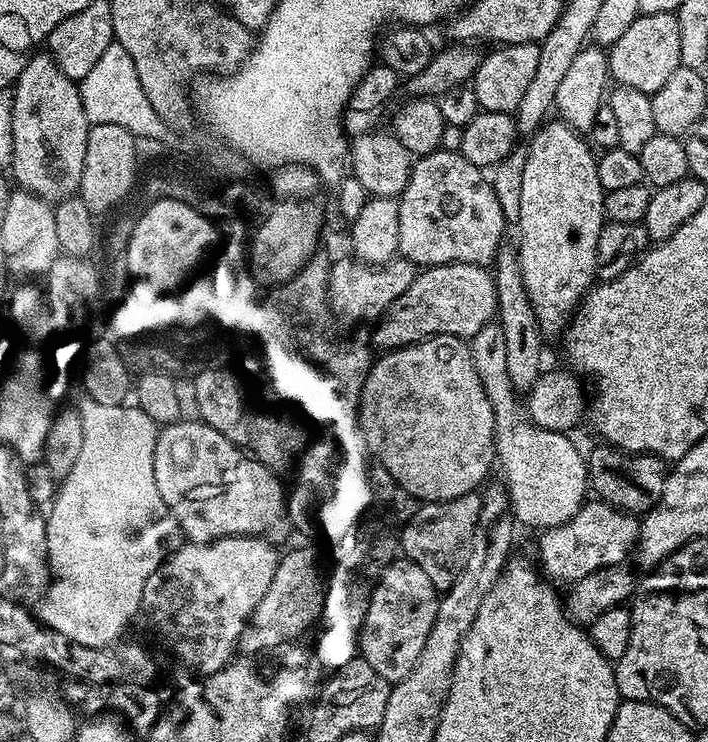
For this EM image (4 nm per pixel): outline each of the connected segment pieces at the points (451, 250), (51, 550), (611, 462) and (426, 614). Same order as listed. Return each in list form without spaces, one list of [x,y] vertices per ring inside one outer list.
[[[443,150],[421,156],[413,163],[410,182],[406,182],[406,190],[398,198],[398,246],[400,247],[399,255],[417,266],[431,266],[434,264],[482,264],[491,265],[495,261],[497,254],[500,253],[501,244],[505,243],[504,236],[504,208],[500,205],[500,196],[492,189],[492,184],[487,180],[485,169],[474,166],[460,152],[445,152]]]
[[[87,398],[81,399],[78,407],[82,414],[82,451],[78,454],[78,462],[74,462],[74,470],[56,490],[56,501],[51,508],[47,509],[46,519],[48,521],[48,565],[52,571],[52,581],[48,583],[48,589],[40,597],[35,605],[34,612],[40,623],[47,628],[53,628],[58,634],[64,634],[75,644],[90,646],[91,648],[108,648],[128,628],[128,623],[140,612],[142,602],[142,589],[146,587],[146,578],[158,570],[161,562],[168,559],[182,543],[182,533],[178,522],[172,511],[162,502],[162,494],[158,494],[158,482],[154,482],[154,450],[156,449],[156,438],[158,426],[142,410],[127,403],[118,406],[102,406],[98,402]]]
[[[600,446],[591,453],[587,453],[588,482],[591,491],[605,504],[619,508],[621,512],[643,514],[649,512],[662,498],[662,486],[666,486],[665,461],[659,456],[647,454],[629,454],[621,452],[619,448]]]
[[[403,558],[393,560],[374,586],[370,610],[366,610],[360,631],[359,655],[390,682],[406,678],[406,674],[414,670],[414,662],[418,662],[422,654],[422,646],[426,646],[439,605],[440,596],[434,582],[426,578],[426,573],[419,566]]]

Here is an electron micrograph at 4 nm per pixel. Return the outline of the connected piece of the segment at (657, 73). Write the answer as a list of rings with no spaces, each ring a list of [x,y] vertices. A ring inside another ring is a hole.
[[[675,12],[670,14],[646,14],[637,16],[634,22],[607,49],[608,70],[611,79],[619,86],[630,86],[634,90],[646,93],[657,92],[670,79],[670,74],[682,65],[678,18]]]

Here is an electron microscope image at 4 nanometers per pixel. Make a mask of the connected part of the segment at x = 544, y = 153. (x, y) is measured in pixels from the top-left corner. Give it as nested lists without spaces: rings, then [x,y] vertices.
[[[545,123],[531,137],[528,148],[528,157],[524,160],[524,169],[520,172],[520,244],[518,243],[518,255],[520,257],[520,269],[522,280],[526,282],[526,294],[530,294],[530,302],[534,306],[534,314],[540,320],[540,330],[545,334],[557,332],[563,333],[567,329],[575,311],[580,306],[581,300],[588,295],[596,280],[596,251],[598,250],[598,234],[604,229],[606,217],[604,214],[604,188],[598,182],[598,156],[590,147],[589,141],[581,133],[572,129],[566,123]]]

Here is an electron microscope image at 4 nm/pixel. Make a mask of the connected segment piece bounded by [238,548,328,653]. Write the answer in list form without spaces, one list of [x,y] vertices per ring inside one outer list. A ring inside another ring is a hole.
[[[292,548],[288,553],[285,551],[278,562],[278,570],[274,570],[270,590],[266,590],[262,602],[258,602],[251,620],[242,630],[239,651],[268,652],[298,639],[311,624],[313,627],[319,621],[327,589],[326,564],[324,568],[314,549]]]

